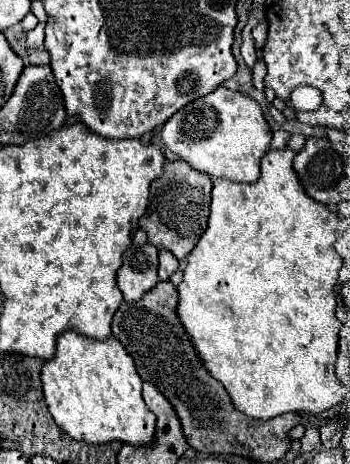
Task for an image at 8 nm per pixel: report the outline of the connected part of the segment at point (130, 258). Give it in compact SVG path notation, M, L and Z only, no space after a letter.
M153 244L145 246L131 246L123 254L123 266L117 272L117 284L123 292L123 298L133 302L141 300L157 282L157 266L159 266L159 252Z

